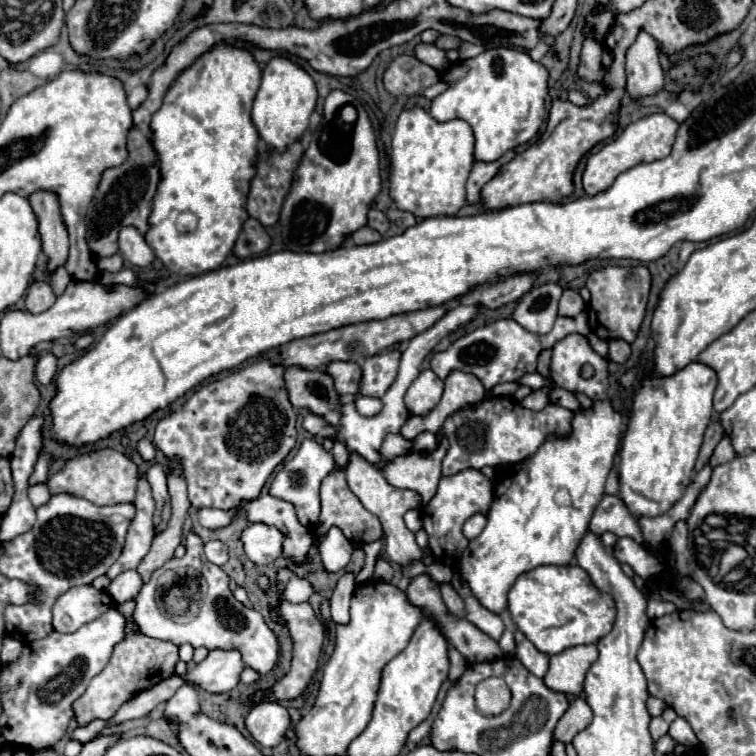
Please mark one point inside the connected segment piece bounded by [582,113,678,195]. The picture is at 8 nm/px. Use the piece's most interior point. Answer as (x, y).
(651, 138)

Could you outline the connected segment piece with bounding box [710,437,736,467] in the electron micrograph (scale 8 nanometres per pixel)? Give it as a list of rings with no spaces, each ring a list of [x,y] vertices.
[[[724,437],[724,439],[716,445],[716,449],[714,449],[714,455],[710,457],[710,465],[716,467],[718,463],[726,463],[726,461],[730,461],[730,459],[734,459],[734,457],[736,457],[736,451],[734,451],[730,439]]]

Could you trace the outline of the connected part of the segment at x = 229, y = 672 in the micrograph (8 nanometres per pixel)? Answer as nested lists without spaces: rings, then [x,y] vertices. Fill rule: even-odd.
[[[210,649],[208,657],[182,675],[182,679],[188,679],[208,693],[226,693],[240,683],[240,673],[244,667],[246,665],[238,649]]]

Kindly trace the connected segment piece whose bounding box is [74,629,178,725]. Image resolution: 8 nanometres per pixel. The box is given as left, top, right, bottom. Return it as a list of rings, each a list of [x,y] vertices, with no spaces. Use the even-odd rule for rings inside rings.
[[[134,629],[124,631],[124,639],[116,643],[108,665],[102,669],[102,673],[98,673],[90,681],[86,693],[74,703],[74,715],[78,723],[82,725],[96,717],[110,719],[130,695],[144,691],[154,683],[160,683],[162,679],[168,679],[174,673],[176,663],[178,663],[178,647],[174,643],[148,637]]]

